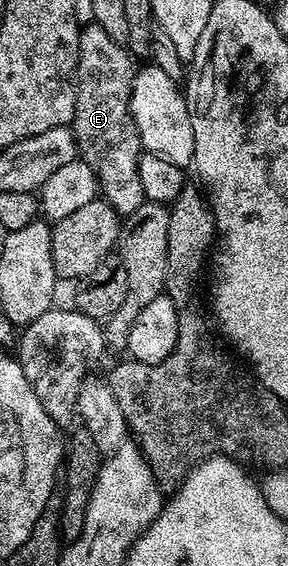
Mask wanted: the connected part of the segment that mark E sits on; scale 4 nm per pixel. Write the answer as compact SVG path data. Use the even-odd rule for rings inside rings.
M87 24L87 28L85 25L78 34L72 131L79 157L88 162L96 174L101 199L110 203L119 217L125 218L146 200L138 169L138 159L144 149L130 113L130 86L136 64L130 52L109 34L104 34L100 25Z

